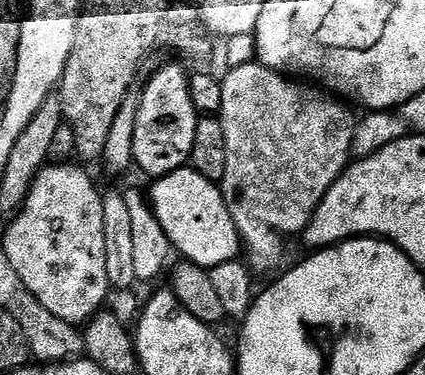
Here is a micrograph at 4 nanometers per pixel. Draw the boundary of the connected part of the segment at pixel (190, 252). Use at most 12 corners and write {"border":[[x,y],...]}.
{"border":[[187,166],[159,176],[150,206],[179,257],[239,259],[222,189]]}

